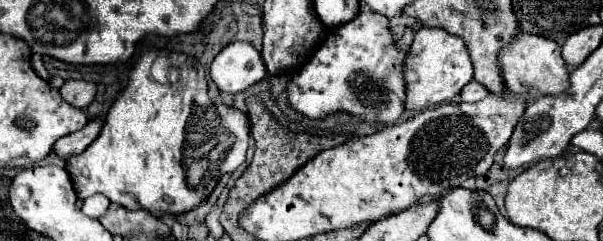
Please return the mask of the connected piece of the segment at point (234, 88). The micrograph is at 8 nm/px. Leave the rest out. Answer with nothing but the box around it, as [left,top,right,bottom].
[209,41,267,95]

